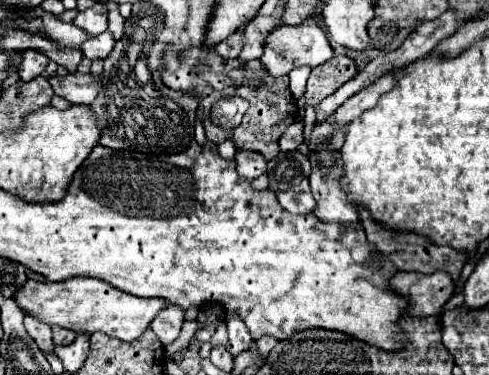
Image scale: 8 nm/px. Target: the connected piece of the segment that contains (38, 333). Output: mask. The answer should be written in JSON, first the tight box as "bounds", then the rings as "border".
{"bounds":[25,314,53,350],"border":[[[25,314],[25,328],[29,332],[29,336],[37,342],[37,346],[41,350],[53,350],[53,342],[51,342],[51,326],[41,322],[39,318]]]}

